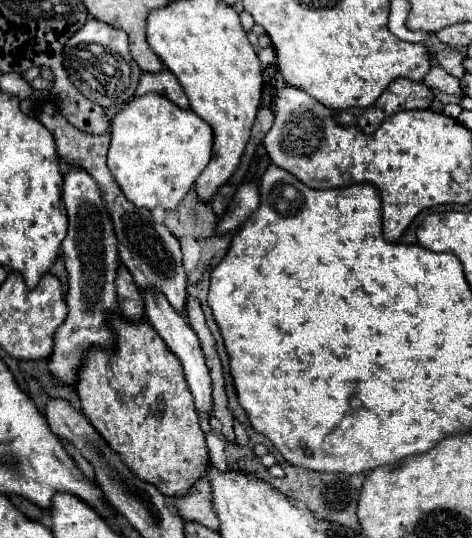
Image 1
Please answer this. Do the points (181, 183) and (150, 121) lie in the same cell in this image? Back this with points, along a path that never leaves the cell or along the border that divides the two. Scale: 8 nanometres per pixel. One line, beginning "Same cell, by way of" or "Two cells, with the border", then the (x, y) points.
Same cell, by way of (183, 177), (175, 163), (160, 159)

